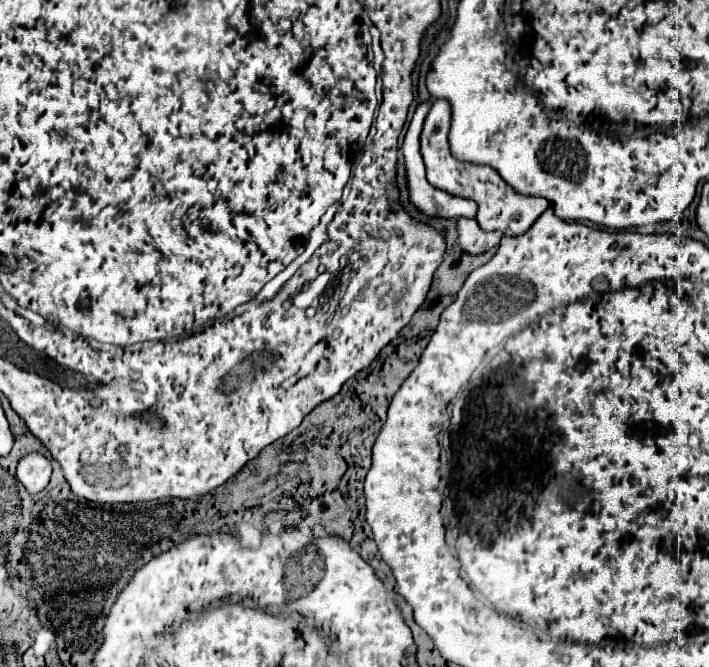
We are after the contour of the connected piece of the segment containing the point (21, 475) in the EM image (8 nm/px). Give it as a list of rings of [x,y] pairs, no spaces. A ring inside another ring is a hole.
[[[28,453],[18,463],[18,481],[26,487],[28,493],[42,491],[52,475],[52,461],[42,453]]]

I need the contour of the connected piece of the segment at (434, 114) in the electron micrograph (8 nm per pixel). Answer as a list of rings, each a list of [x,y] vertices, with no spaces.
[[[436,99],[430,107],[430,113],[424,121],[424,129],[420,135],[420,151],[426,165],[428,181],[444,189],[452,195],[468,197],[478,203],[476,219],[484,231],[502,231],[504,235],[522,235],[532,227],[532,223],[550,207],[548,199],[532,197],[532,195],[518,195],[512,191],[512,187],[500,179],[500,175],[486,165],[474,165],[474,163],[462,163],[460,159],[454,159],[450,145],[448,145],[448,131],[450,131],[450,103],[444,99]]]

